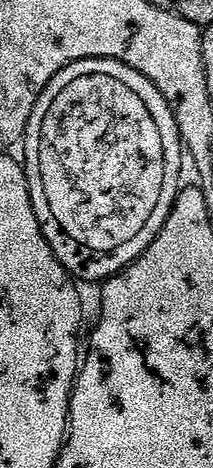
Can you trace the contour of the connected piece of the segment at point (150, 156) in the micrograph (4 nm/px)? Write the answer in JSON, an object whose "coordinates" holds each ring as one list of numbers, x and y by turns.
{"coordinates":[[84,58,82,62,70,62,62,68,51,80,51,84,43,91,37,101,37,107,33,110,34,119,41,118,41,139,37,142,37,154,35,164,43,164,43,177,39,179,39,186,47,186,51,206,57,214,57,220,65,224,65,232,69,236,57,236,52,243,53,252,58,260,64,260,68,266,82,274,85,278,100,278,104,274,113,274,123,264,132,264,139,258,145,249,156,240,157,233,165,227,165,221,169,213,173,211,173,205,179,191,181,182,181,154,183,158,183,143,181,133,177,127,177,121,173,115,173,109,167,104,163,92,147,80,135,68,124,66,114,58]]}

